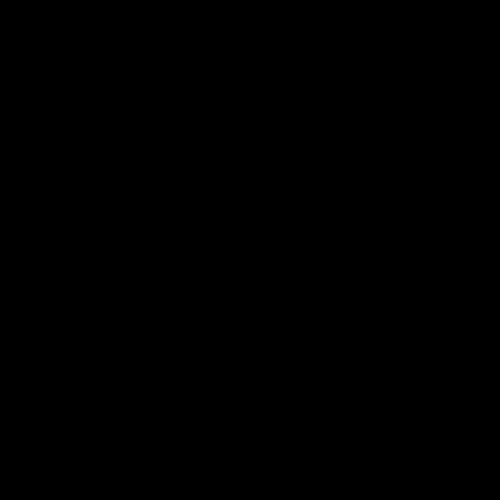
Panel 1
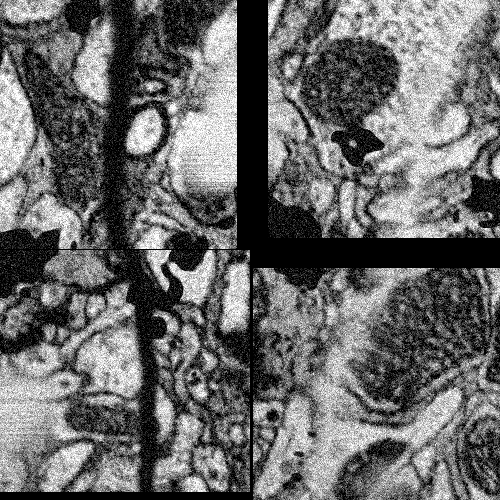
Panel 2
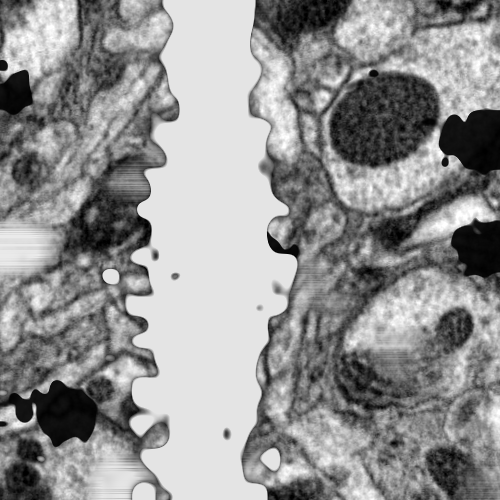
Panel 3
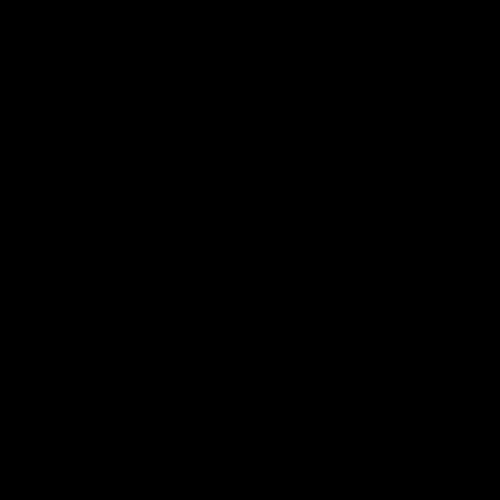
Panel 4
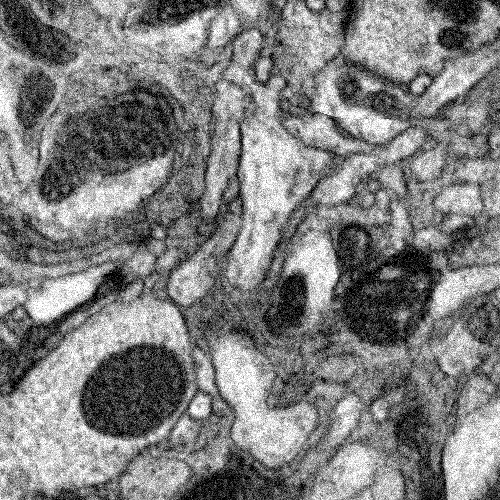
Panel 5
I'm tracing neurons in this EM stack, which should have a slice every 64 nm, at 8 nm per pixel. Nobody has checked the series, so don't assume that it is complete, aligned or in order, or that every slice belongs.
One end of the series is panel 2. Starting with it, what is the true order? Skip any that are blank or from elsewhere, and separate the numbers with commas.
2, 5, 3

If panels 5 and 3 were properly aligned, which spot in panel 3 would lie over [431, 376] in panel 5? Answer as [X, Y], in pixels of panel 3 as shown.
[87, 121]

